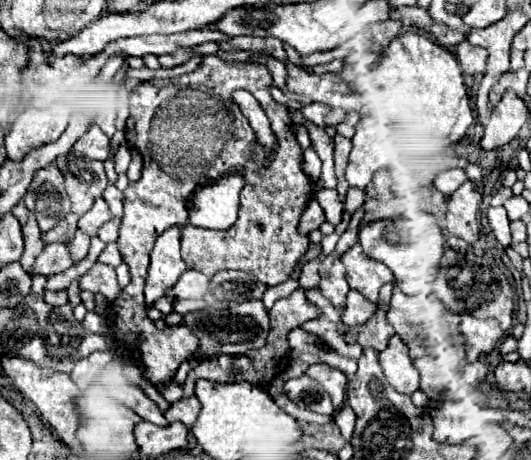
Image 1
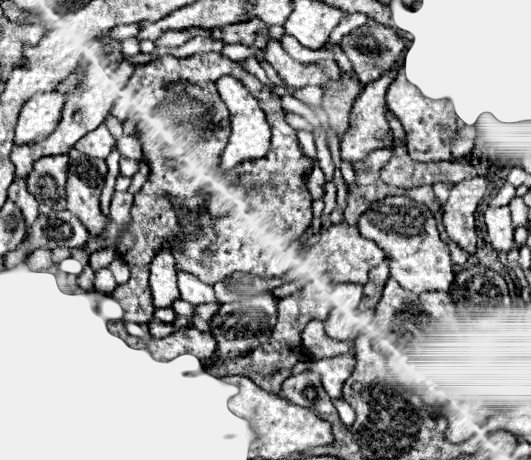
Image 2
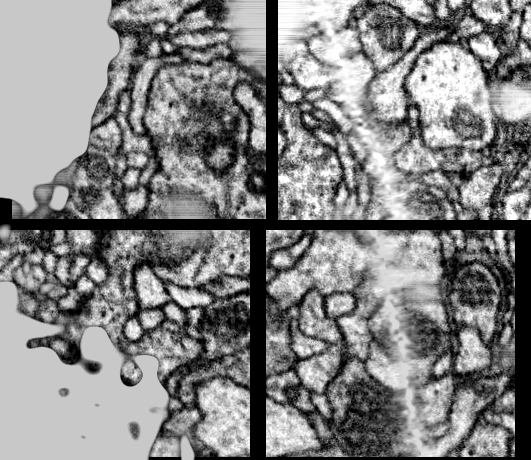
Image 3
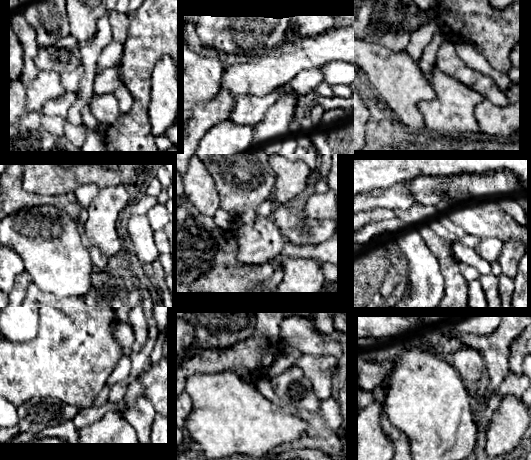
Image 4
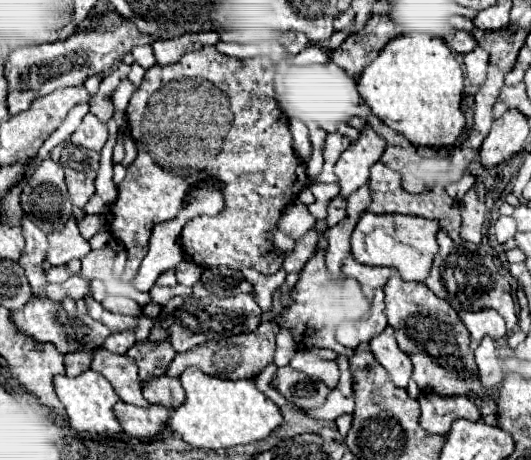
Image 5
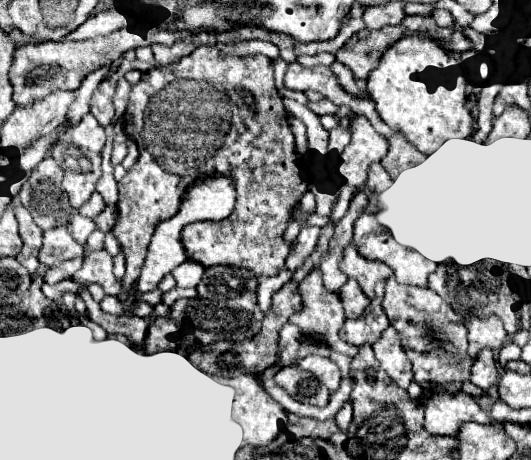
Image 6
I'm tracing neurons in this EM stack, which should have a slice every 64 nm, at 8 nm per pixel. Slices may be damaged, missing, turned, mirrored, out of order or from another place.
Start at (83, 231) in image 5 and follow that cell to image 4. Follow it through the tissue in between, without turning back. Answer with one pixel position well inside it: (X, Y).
(70, 80)

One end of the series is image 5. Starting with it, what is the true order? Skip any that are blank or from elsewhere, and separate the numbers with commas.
5, 6, 1, 4, 2, 3

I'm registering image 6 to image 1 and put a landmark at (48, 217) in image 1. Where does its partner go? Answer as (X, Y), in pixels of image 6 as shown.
(45, 209)

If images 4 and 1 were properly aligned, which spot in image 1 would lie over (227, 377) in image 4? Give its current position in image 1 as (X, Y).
(240, 384)

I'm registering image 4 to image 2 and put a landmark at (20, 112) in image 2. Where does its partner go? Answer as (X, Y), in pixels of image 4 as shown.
(203, 136)

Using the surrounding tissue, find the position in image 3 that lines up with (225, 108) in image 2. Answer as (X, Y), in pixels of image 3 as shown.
(243, 111)

